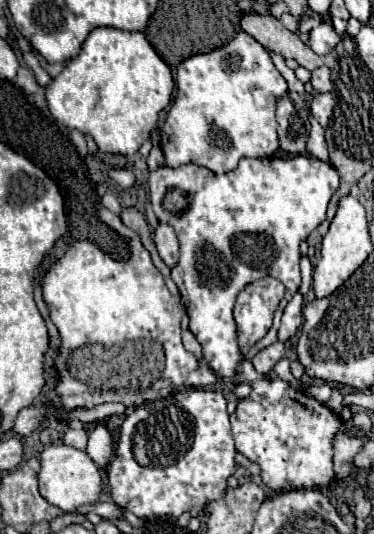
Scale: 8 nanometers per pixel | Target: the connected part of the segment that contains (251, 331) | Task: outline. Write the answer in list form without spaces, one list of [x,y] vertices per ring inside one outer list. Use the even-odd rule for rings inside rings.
[[[272,277],[258,279],[240,291],[234,305],[234,321],[238,329],[238,347],[244,355],[272,327],[272,315],[282,297],[284,285]]]

